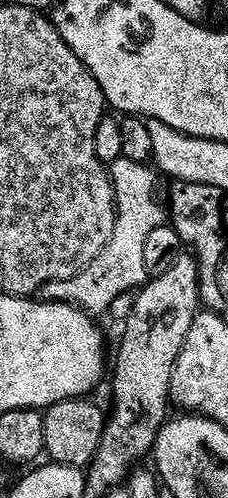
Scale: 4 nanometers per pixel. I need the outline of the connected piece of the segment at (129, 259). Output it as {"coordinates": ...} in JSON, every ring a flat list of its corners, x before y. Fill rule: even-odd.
{"coordinates":[[125,158,113,161,109,170,115,190,113,237,109,237,109,245,105,245,105,249,101,249,97,257,93,257,93,265,77,273,77,277,45,284,41,288,41,299,44,303,71,303,92,317,100,317,99,315,105,314,122,295,130,296,148,282,145,245,153,234,153,229,164,226,169,219,168,208,159,204,159,195,155,192,159,187,160,176,154,166]]}

